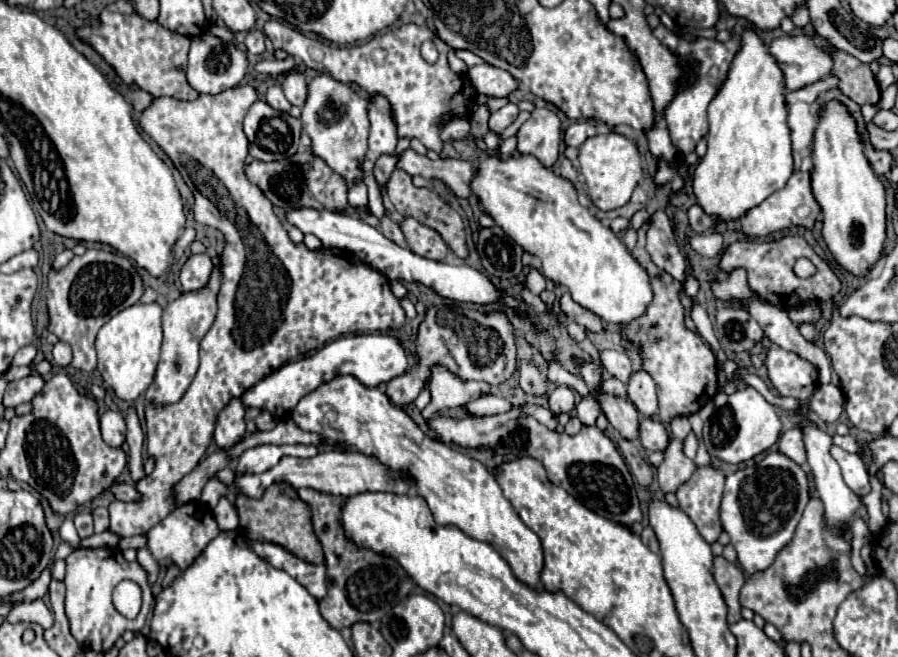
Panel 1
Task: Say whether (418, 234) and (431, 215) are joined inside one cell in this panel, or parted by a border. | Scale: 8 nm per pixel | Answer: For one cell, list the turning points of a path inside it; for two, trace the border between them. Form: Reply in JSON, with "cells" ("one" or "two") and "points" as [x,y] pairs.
{"cells":"two","points":[[404,217],[414,218],[421,224],[427,225],[435,230],[435,232],[438,232],[439,236],[443,238],[445,244],[449,247],[451,256]]}

